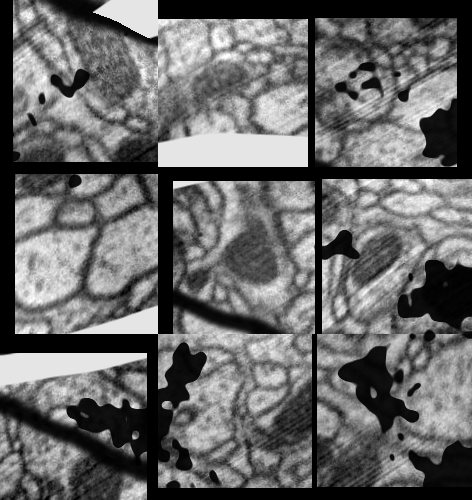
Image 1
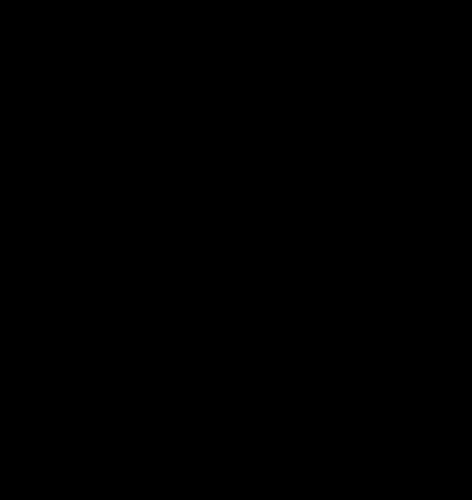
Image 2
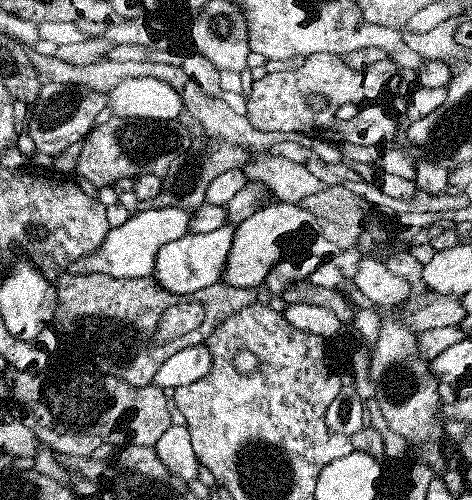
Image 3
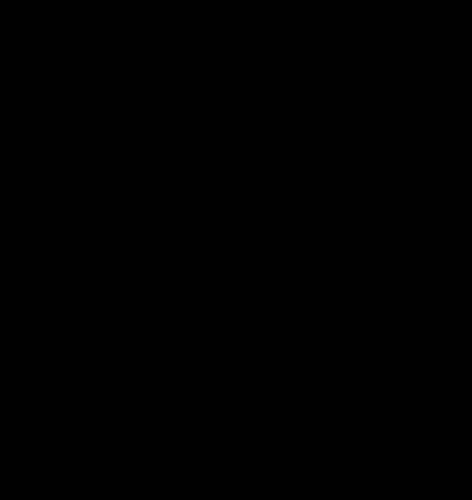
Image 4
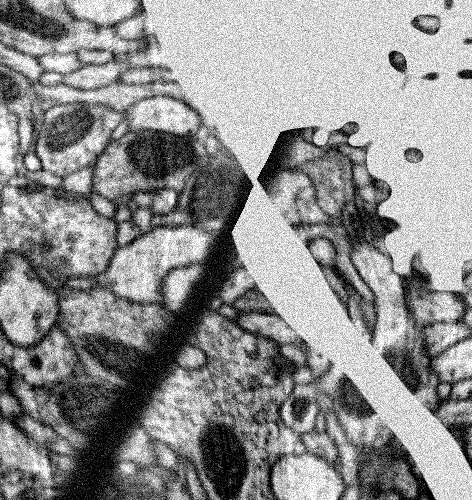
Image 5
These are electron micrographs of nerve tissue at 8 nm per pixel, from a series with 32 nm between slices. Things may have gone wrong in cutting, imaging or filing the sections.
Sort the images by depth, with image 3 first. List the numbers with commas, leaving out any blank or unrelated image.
3, 5, 1

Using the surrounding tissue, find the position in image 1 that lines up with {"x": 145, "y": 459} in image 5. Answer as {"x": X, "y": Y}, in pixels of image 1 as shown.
{"x": 19, "y": 497}

